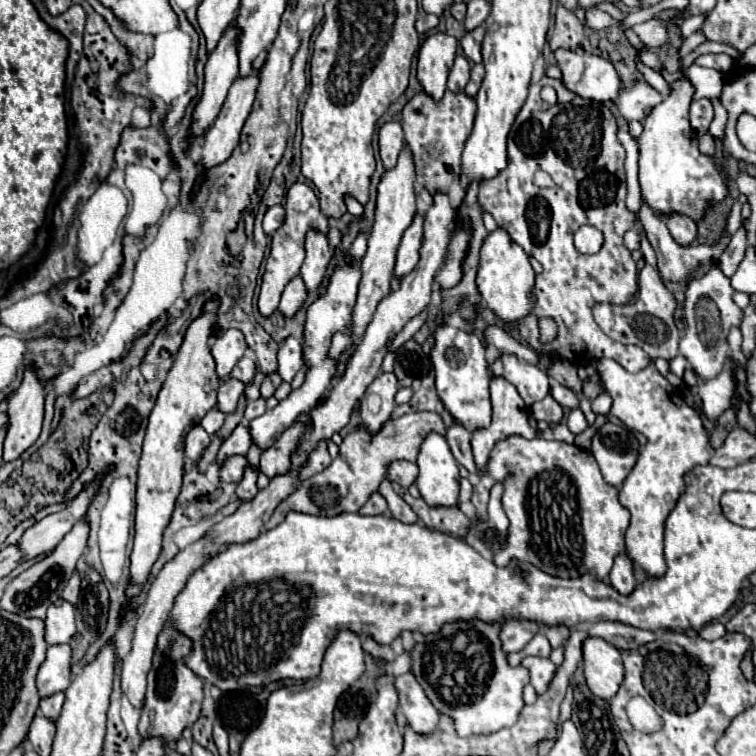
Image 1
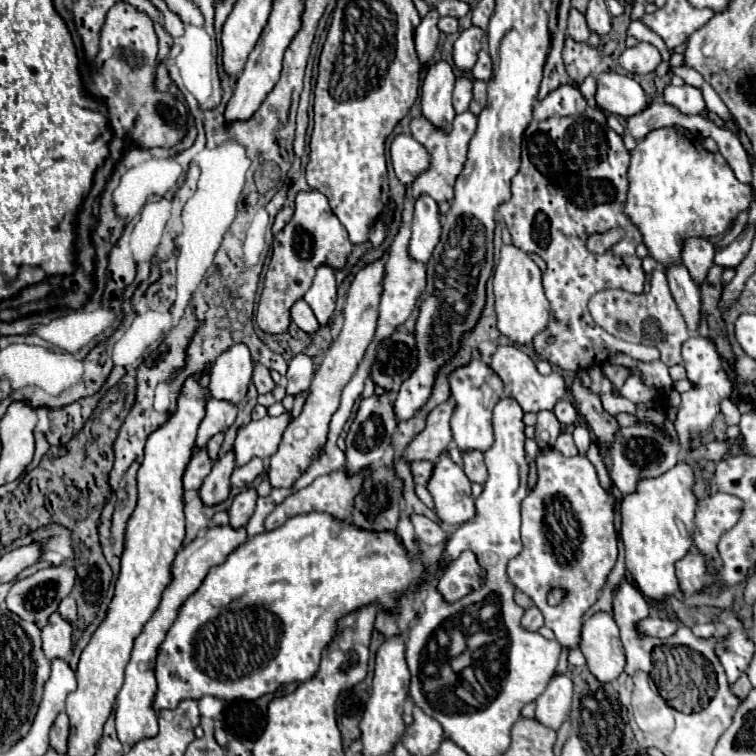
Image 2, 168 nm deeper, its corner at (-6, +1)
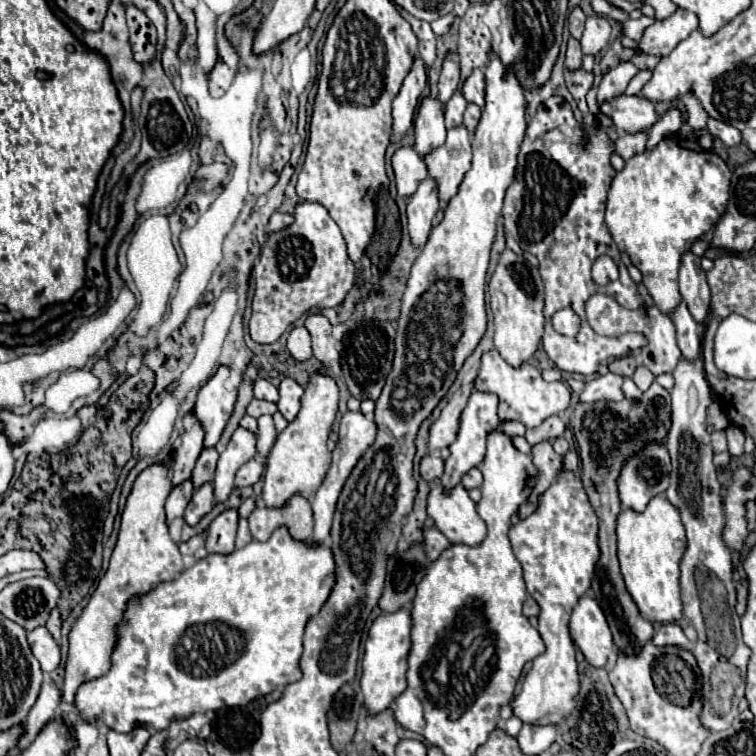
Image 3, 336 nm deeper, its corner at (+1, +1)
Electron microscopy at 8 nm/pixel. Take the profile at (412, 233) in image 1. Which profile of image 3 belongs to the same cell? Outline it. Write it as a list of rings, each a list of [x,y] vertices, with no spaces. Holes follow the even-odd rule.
[[[427,176],[417,192],[407,202],[407,220],[409,220],[409,234],[415,248],[423,248],[427,242],[427,236],[431,232],[431,222],[439,210],[439,198],[437,198],[437,182]]]

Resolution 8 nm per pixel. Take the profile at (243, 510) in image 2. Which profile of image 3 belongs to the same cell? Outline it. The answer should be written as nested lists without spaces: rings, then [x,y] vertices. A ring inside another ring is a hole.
[[[225,510],[207,528],[205,550],[207,554],[231,554],[235,550],[237,510]]]

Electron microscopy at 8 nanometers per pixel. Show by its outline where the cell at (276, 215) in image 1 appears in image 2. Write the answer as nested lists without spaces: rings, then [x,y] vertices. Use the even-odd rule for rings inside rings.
[[[284,206],[278,214],[276,214],[276,218],[274,218],[274,224],[272,224],[272,232],[276,234],[276,232],[280,232],[288,222],[290,222],[290,218],[292,218],[292,214],[294,214],[294,210],[290,208],[290,206]]]

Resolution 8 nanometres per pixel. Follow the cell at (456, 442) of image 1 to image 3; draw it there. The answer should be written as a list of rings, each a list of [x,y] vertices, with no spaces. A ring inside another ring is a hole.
[[[479,468],[469,470],[469,474],[465,474],[465,478],[461,480],[461,484],[463,484],[467,490],[471,490],[471,488],[479,488],[481,482],[483,482],[483,476],[481,476]]]

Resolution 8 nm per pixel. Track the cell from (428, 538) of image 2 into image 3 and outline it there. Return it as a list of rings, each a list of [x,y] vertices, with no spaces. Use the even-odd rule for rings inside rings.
[[[425,528],[423,536],[425,536],[425,550],[431,562],[435,562],[443,550],[451,548],[451,542],[437,528],[429,528],[429,530]]]

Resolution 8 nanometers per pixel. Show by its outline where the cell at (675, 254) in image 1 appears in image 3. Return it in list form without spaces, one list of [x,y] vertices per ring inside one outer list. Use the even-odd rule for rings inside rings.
[[[685,302],[679,304],[679,308],[673,312],[673,324],[677,328],[677,344],[681,350],[683,360],[697,360],[701,350],[701,338],[699,338],[699,326],[693,322],[693,316],[689,314]]]

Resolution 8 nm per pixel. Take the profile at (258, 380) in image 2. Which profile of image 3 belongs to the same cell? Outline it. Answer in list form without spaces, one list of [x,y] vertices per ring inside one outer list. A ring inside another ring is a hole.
[[[259,378],[255,382],[255,398],[269,400],[269,402],[277,402],[279,400],[279,392],[277,392],[277,388],[269,380],[261,380]]]

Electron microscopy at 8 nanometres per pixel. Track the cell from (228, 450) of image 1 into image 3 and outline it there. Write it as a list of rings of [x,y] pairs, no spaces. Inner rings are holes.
[[[209,484],[209,486],[201,486],[201,490],[197,490],[197,492],[193,494],[191,504],[189,504],[187,510],[185,510],[185,522],[187,522],[189,526],[199,524],[199,520],[201,520],[205,514],[211,512],[213,504],[215,504],[215,502],[213,502],[213,486],[211,486],[211,484]]]

